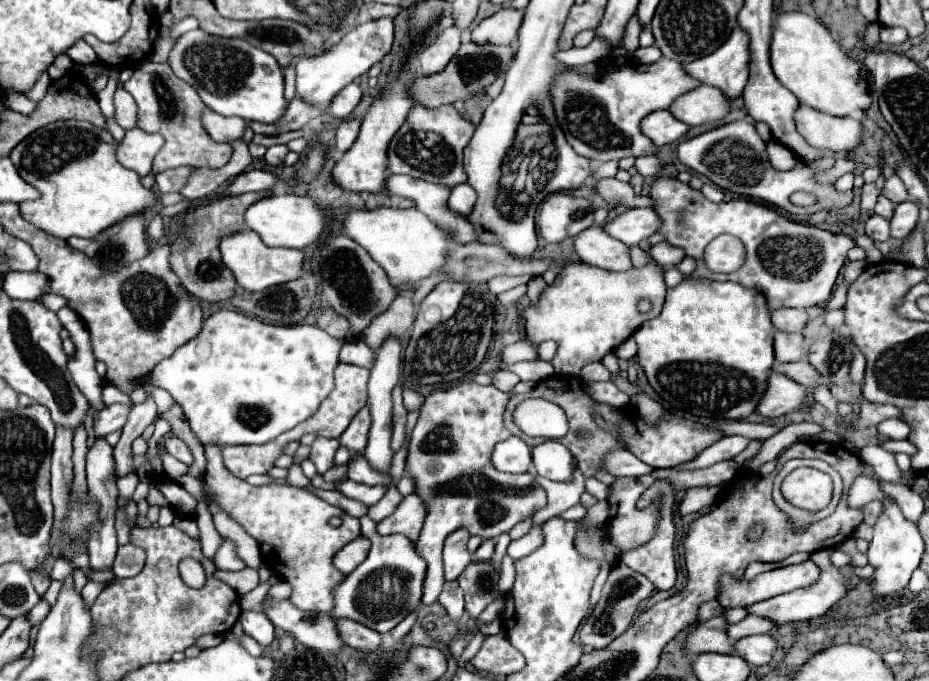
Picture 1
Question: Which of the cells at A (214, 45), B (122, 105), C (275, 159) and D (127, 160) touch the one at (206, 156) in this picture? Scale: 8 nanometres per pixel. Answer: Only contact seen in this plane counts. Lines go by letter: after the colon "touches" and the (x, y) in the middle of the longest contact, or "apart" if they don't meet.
A: touches (187, 83)
B: touches (134, 101)
C: apart
D: touches (161, 143)

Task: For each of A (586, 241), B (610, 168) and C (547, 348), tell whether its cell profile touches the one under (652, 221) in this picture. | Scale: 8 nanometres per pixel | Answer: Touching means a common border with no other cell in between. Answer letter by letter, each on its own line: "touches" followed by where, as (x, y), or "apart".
A: touches (614, 237)
B: apart
C: apart

